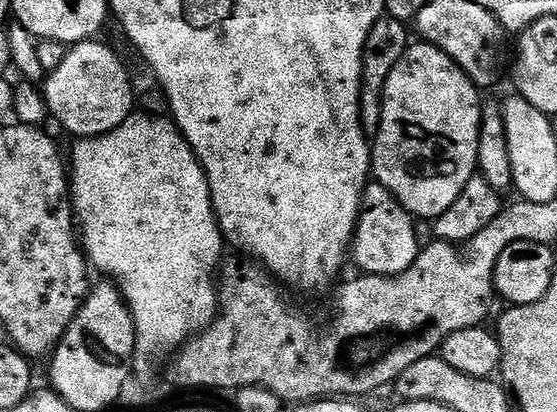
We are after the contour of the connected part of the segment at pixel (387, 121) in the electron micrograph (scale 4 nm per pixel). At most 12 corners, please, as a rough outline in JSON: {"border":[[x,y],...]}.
{"border":[[423,40],[382,93],[372,174],[439,218],[478,168],[484,102]]}

